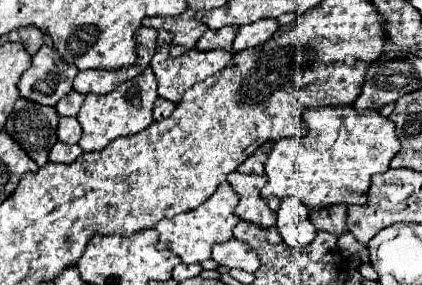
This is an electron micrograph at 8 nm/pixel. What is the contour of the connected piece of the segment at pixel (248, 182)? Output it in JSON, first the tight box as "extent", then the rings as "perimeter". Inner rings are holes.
{"extent":[229,172,277,226],"perimeter":[[[231,172],[229,174],[229,184],[239,192],[241,200],[239,206],[235,208],[235,214],[241,220],[253,222],[257,226],[273,226],[277,214],[267,206],[267,202],[261,196],[261,188],[267,184],[265,176],[253,176],[253,174],[241,174],[241,172]]]}

